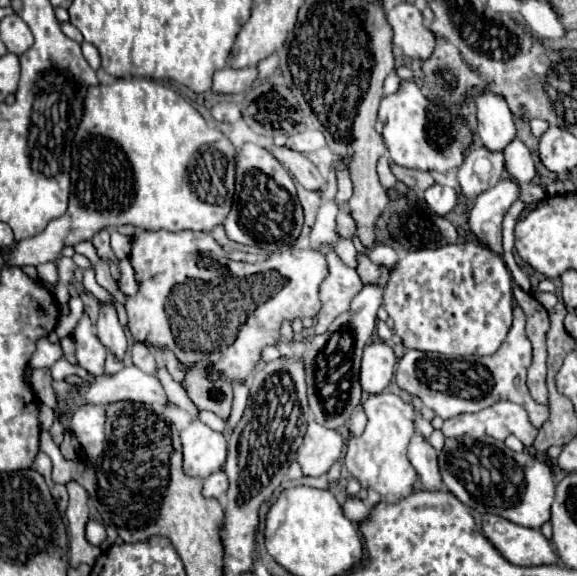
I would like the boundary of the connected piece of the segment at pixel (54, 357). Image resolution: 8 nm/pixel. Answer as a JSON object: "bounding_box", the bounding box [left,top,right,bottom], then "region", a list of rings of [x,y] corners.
{"bounding_box":[31,338,63,368],"region":[[[47,338],[39,340],[37,342],[37,350],[31,358],[31,364],[35,368],[35,362],[47,362],[47,368],[53,366],[53,362],[61,360],[63,358],[63,350],[61,350],[61,344],[59,342],[49,342]]]}

